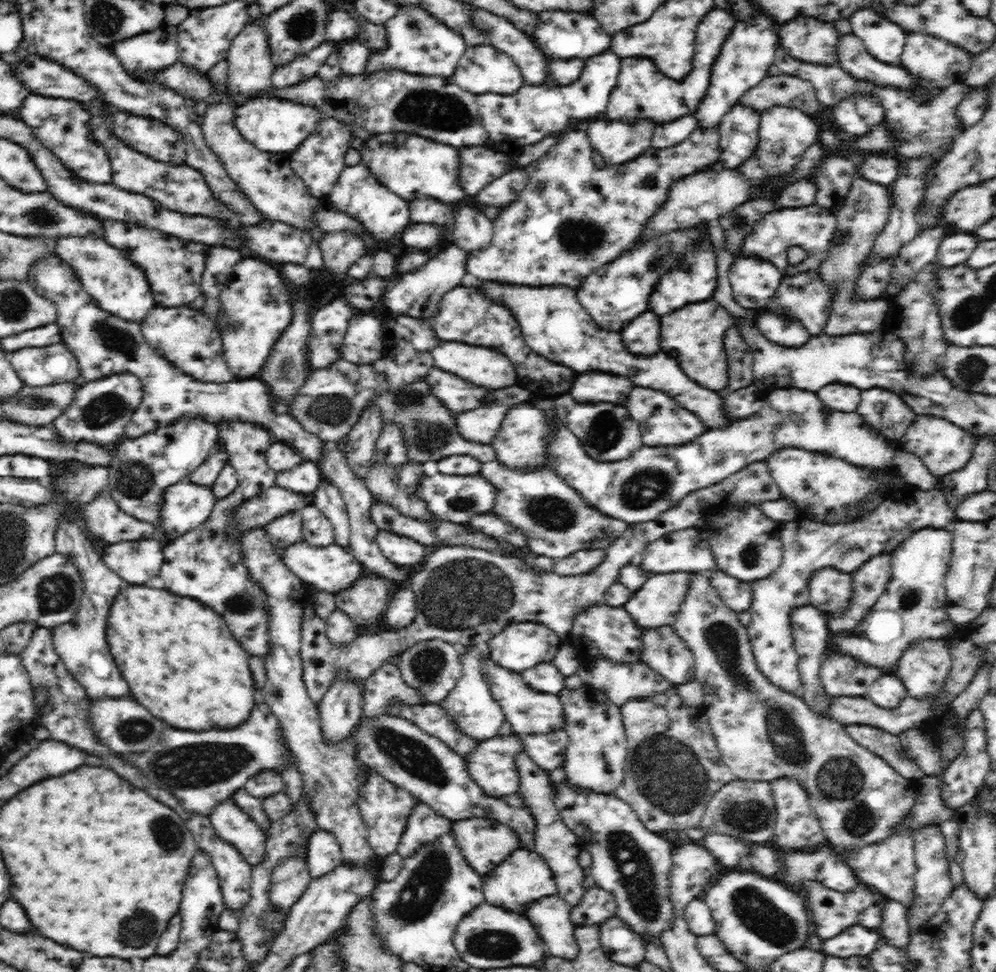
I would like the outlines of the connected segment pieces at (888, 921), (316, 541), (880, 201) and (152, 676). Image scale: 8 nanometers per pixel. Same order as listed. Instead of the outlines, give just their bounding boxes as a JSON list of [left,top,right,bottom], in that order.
[[878,897,912,948],[299,504,335,546],[817,174,892,336],[106,584,258,732]]

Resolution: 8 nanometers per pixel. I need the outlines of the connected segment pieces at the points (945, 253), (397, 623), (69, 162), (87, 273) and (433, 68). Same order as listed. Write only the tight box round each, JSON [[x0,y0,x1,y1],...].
[[935,233,978,266],[384,588,417,629],[14,94,111,184],[54,236,156,323],[364,7,468,77]]

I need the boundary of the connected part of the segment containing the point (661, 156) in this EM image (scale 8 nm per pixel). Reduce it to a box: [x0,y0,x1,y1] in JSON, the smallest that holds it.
[466,127,719,288]

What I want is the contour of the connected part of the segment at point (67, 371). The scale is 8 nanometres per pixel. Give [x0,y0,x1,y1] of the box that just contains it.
[9,342,86,386]

